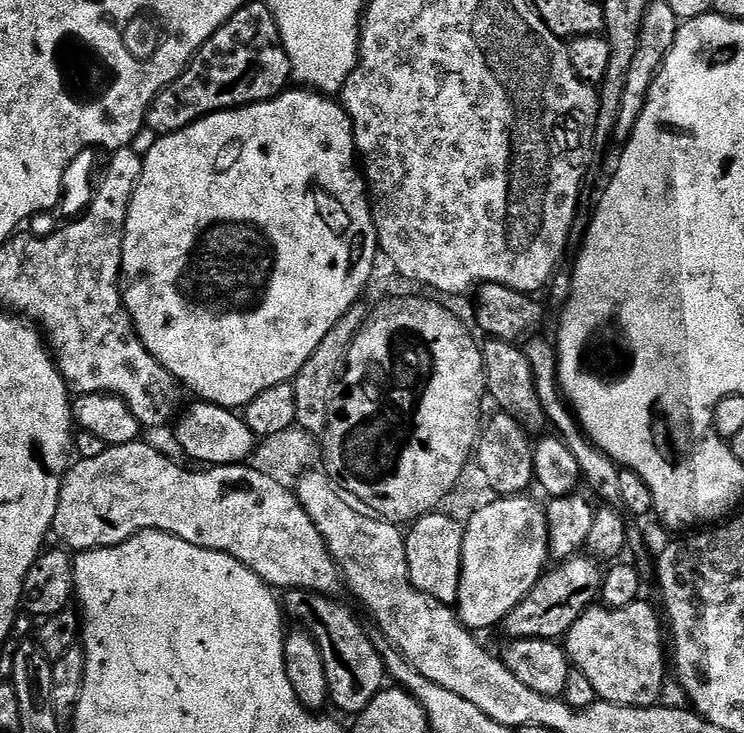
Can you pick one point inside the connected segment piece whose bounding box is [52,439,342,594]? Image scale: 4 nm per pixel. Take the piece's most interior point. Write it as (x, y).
(133, 488)

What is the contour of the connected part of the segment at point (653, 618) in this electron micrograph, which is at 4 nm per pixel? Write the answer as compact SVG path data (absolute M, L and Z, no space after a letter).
M644 598L624 608L607 606L589 607L574 622L574 626L566 637L566 651L571 663L580 667L588 684L597 692L599 699L605 704L625 704L631 708L655 708L661 703L660 695L664 692L664 644L666 648L666 632L660 629L662 616L655 612Z

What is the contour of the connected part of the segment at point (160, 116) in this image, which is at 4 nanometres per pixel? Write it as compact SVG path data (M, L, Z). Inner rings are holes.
M249 2L205 42L184 72L157 94L148 106L147 127L159 137L168 136L212 112L272 100L289 87L291 74L292 63L280 41L274 14L267 3Z

